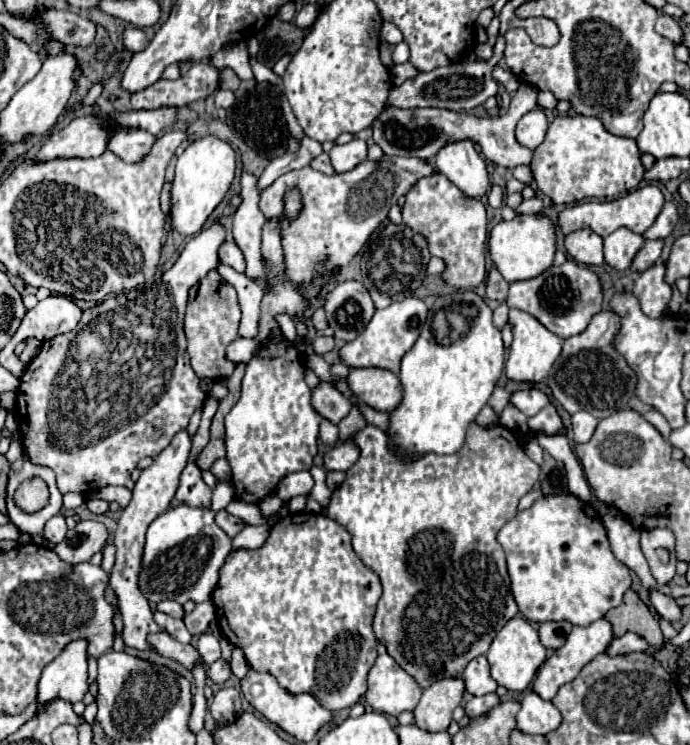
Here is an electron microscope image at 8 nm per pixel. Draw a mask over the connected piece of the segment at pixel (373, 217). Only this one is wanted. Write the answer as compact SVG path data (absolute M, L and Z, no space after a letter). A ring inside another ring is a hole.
M388 157L380 161L364 161L348 173L324 175L312 167L288 171L272 185L260 191L260 211L268 219L278 219L284 249L286 275L296 285L306 285L314 277L346 267L362 249L372 231L386 219L390 207L400 195L424 175L432 175L434 167L416 157ZM292 189L300 191L302 209L294 219L284 217L284 195Z

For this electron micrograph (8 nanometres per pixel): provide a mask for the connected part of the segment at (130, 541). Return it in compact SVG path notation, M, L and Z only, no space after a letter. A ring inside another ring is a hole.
M180 431L172 439L172 443L154 459L154 463L142 471L142 475L136 481L136 487L132 491L130 505L124 507L118 517L118 529L114 533L116 563L110 573L110 589L116 595L116 607L122 615L122 621L124 621L122 639L128 647L134 647L138 651L152 651L152 645L148 643L148 635L156 633L156 631L164 631L152 619L150 603L148 603L148 599L144 599L144 595L140 595L140 587L138 587L138 575L140 575L142 553L144 553L144 533L146 533L148 525L168 509L168 505L176 493L180 473L186 465L188 453L190 453L190 437L186 431Z

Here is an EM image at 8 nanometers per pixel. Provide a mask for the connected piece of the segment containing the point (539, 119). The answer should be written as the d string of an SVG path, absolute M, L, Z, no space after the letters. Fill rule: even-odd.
M534 109L530 113L526 113L516 127L516 141L528 149L536 149L546 135L548 129L548 121L542 109Z

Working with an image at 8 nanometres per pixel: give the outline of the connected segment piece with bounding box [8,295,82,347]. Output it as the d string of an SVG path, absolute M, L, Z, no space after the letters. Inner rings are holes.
M50 295L30 311L26 311L18 331L10 339L8 345L16 347L22 339L54 339L60 333L74 331L76 323L80 321L80 307L64 295Z

